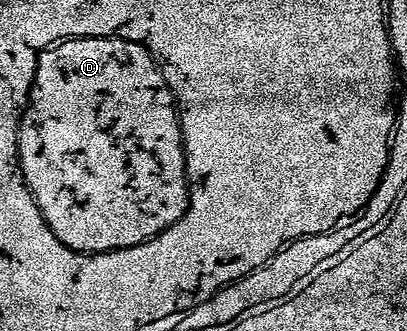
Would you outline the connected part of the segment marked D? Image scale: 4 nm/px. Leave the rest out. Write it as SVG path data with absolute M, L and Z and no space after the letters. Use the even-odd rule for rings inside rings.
M71 38L56 47L52 53L40 55L37 74L33 78L33 88L29 94L30 105L25 107L21 116L21 132L19 135L19 169L25 178L25 187L33 197L49 231L66 246L82 256L101 254L108 256L119 250L133 250L150 242L160 234L171 229L179 220L183 220L189 211L189 180L185 176L185 147L181 141L181 119L179 106L173 93L169 91L163 72L157 69L157 62L143 46L128 42L122 38ZM51 154L77 154L77 174L69 178L69 184L59 182L57 178L57 160ZM117 174L125 174L125 182L117 182ZM85 182L93 182L93 194L81 194L85 190Z

